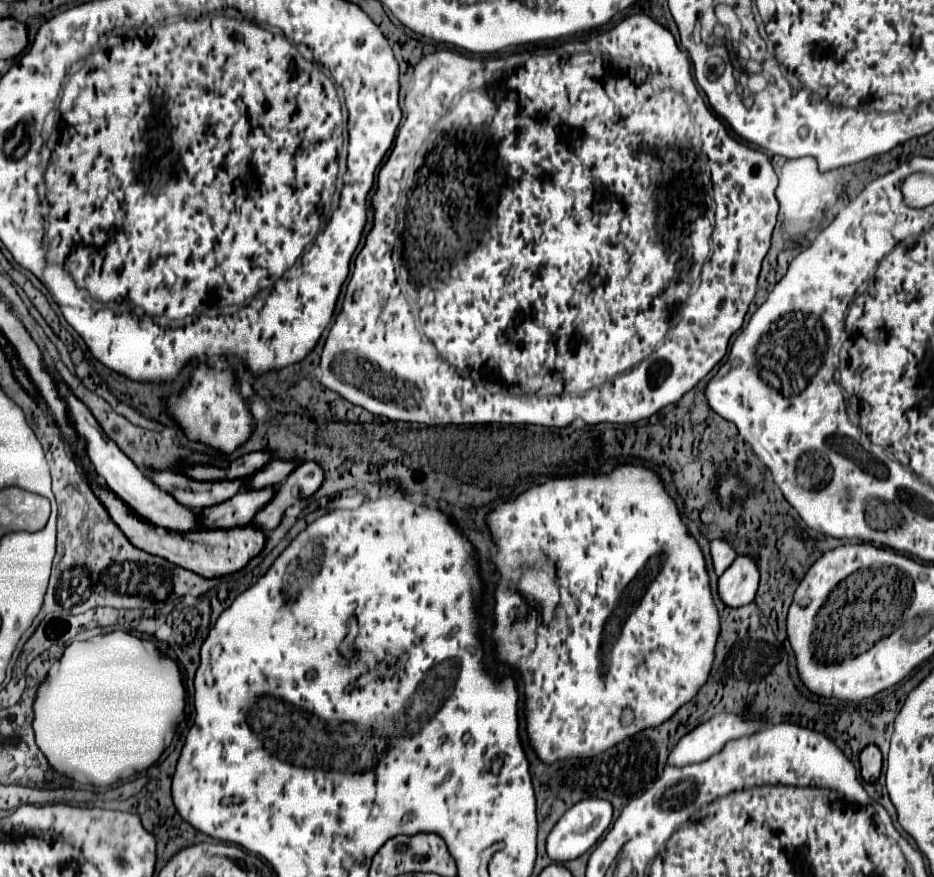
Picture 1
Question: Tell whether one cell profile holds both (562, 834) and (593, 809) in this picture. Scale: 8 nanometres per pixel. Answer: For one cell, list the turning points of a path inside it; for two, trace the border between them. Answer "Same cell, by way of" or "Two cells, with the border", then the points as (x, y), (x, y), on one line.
Same cell, by way of (574, 813), (587, 805)

